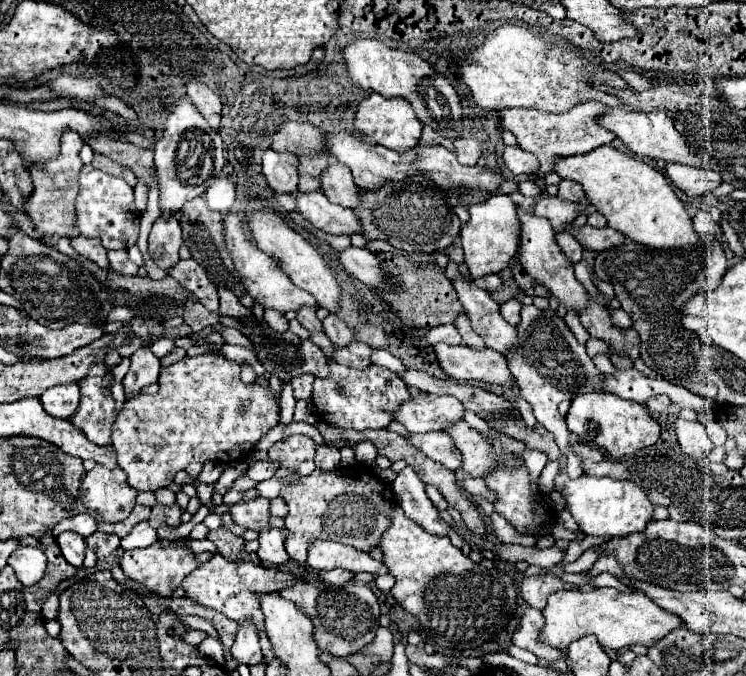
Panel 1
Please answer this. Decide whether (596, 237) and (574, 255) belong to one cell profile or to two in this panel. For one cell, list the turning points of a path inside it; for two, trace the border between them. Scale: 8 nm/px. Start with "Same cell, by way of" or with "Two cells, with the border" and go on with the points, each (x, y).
Two cells, with the border (566, 231), (570, 232), (581, 243), (581, 246), (584, 248)

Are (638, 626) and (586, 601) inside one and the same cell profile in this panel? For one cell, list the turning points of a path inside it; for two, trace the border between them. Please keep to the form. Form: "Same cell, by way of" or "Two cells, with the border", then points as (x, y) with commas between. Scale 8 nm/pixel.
Same cell, by way of (612, 610)

